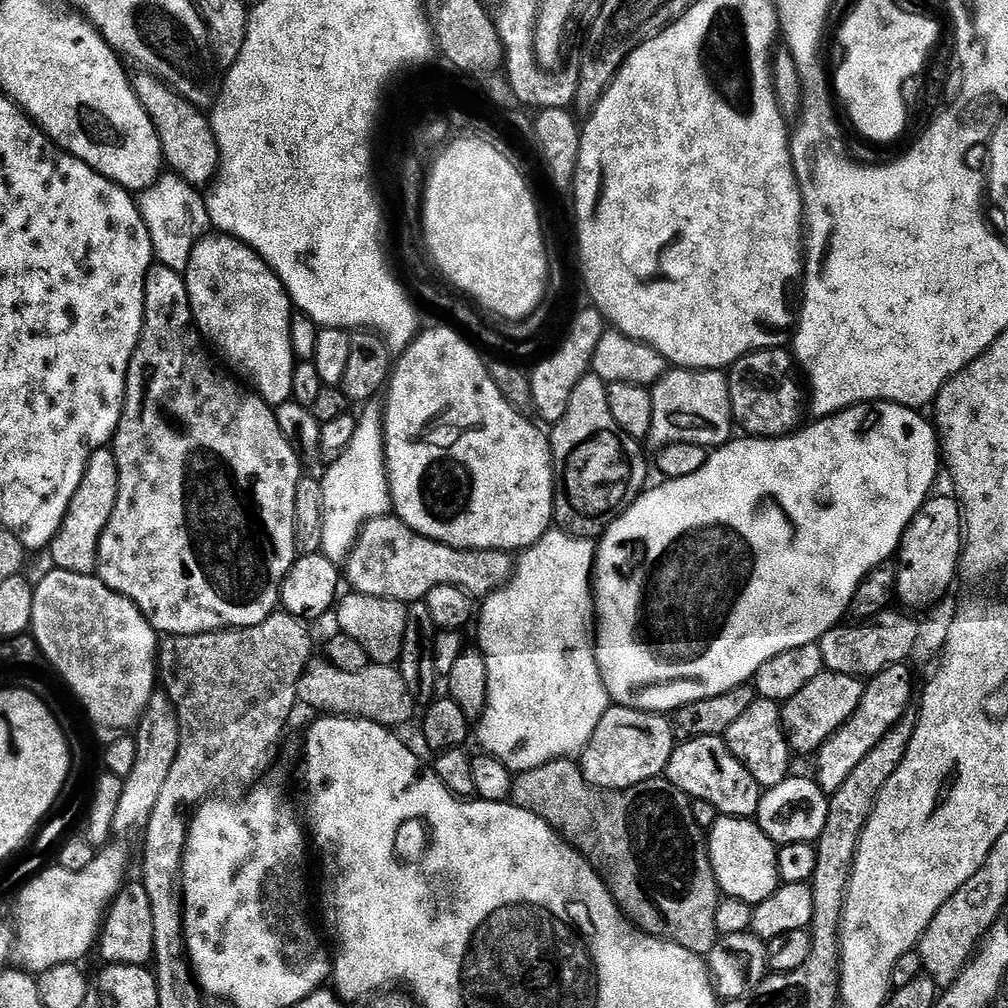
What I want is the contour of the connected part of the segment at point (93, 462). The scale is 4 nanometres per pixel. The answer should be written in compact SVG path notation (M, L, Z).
M111 447L100 448L86 462L82 482L78 482L78 490L74 490L74 498L70 498L66 518L62 518L62 526L52 539L50 551L55 567L87 576L95 573L98 542L102 538L102 530L106 530L106 522L110 522L110 514L114 514L114 502L118 502L118 462Z

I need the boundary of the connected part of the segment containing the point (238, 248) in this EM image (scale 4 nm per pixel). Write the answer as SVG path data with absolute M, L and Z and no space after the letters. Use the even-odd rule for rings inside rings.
M205 234L190 254L184 281L190 294L192 319L197 329L224 351L225 358L241 372L239 375L247 381L252 391L273 406L291 401L294 370L298 363L290 346L290 322L294 305L271 266L250 246L233 236Z

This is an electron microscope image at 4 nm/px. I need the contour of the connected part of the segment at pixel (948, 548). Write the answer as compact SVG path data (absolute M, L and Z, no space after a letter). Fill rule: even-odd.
M933 495L920 507L918 514L904 531L900 547L896 549L894 596L897 601L901 600L905 604L905 609L928 608L931 604L938 603L951 590L952 583L958 577L964 522L959 503L951 495L948 496Z

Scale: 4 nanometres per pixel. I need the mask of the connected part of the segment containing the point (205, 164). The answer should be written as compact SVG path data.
M151 74L142 75L132 80L132 88L136 91L138 102L142 102L150 122L154 122L160 148L164 151L165 165L196 189L211 185L220 170L220 151L211 119L199 107L181 97L171 85Z

